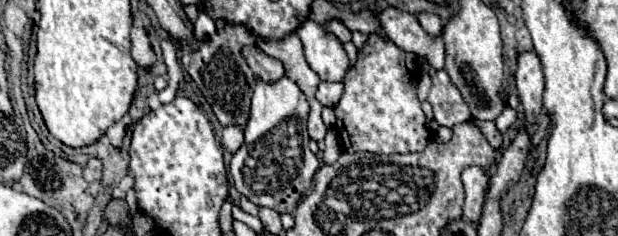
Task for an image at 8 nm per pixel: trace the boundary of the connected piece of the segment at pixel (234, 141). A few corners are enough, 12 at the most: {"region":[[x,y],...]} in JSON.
{"region":[[238,124],[224,128],[222,144],[236,152],[244,142]]}

